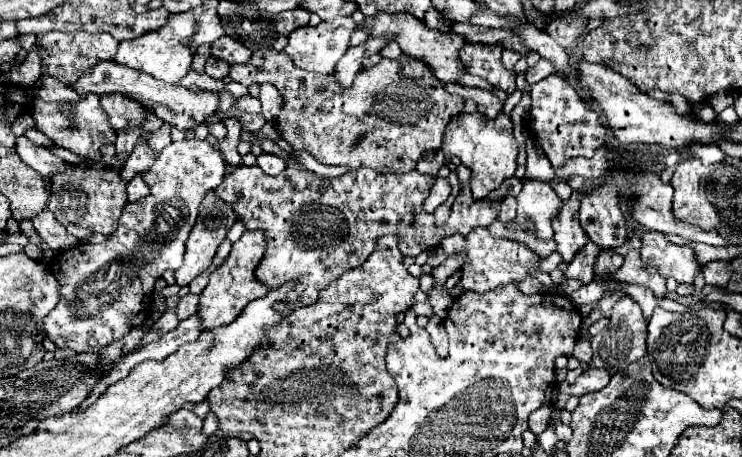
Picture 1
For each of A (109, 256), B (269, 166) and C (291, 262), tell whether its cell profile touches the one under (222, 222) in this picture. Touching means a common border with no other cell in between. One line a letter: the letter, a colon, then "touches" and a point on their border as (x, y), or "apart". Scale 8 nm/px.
A: touches (192, 226)
B: apart
C: touches (227, 202)

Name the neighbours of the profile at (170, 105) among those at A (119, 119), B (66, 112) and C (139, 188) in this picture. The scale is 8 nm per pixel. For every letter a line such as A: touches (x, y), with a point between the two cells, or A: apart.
A: touches (125, 96)
B: touches (89, 92)
C: apart

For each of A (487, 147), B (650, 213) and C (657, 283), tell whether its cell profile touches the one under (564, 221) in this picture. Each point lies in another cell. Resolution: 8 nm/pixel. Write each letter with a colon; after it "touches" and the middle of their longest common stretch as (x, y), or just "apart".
A: apart
B: apart
C: apart

